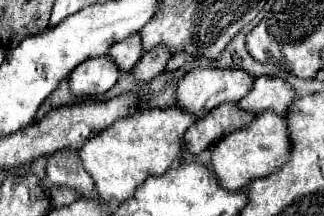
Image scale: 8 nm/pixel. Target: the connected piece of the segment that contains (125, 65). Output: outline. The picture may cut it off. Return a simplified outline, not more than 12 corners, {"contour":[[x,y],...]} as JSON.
{"contour":[[140,34],[128,36],[108,54],[130,72],[144,54]]}

